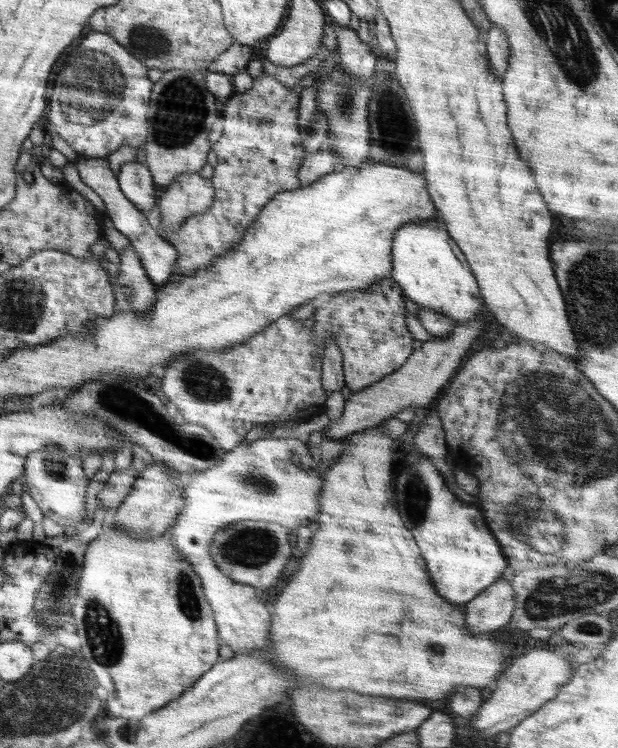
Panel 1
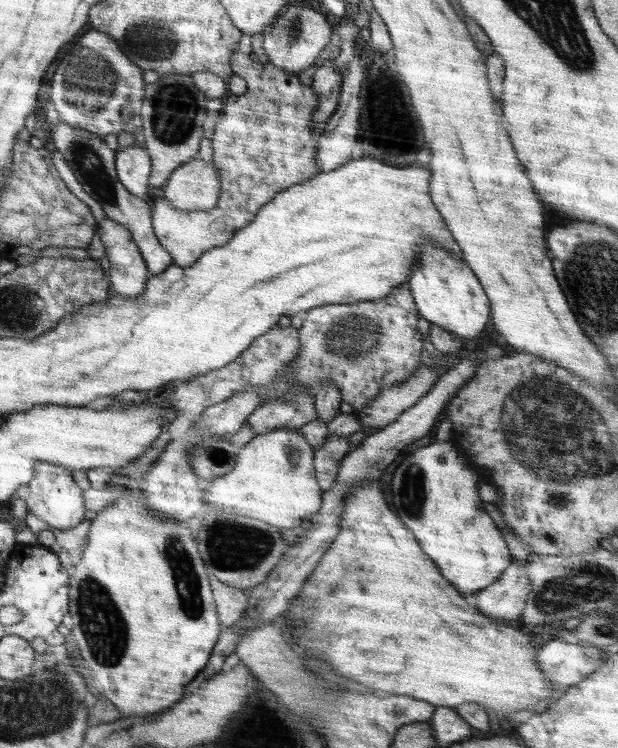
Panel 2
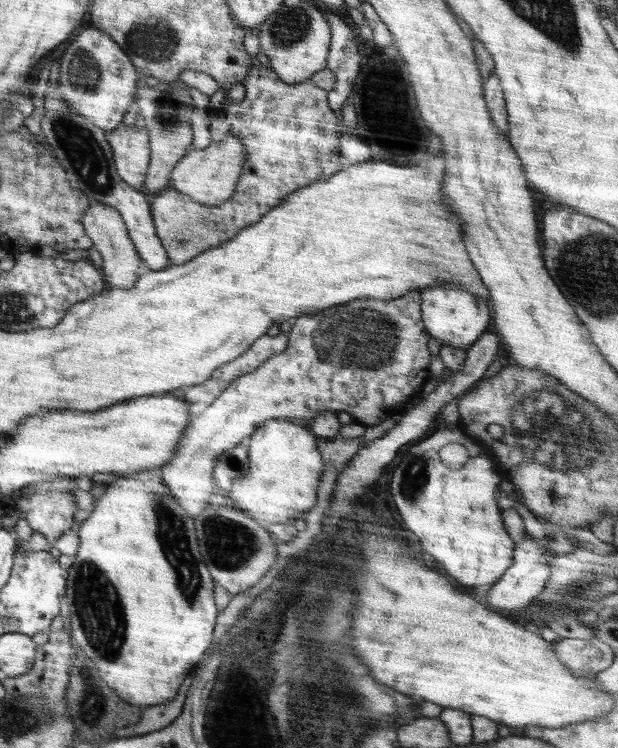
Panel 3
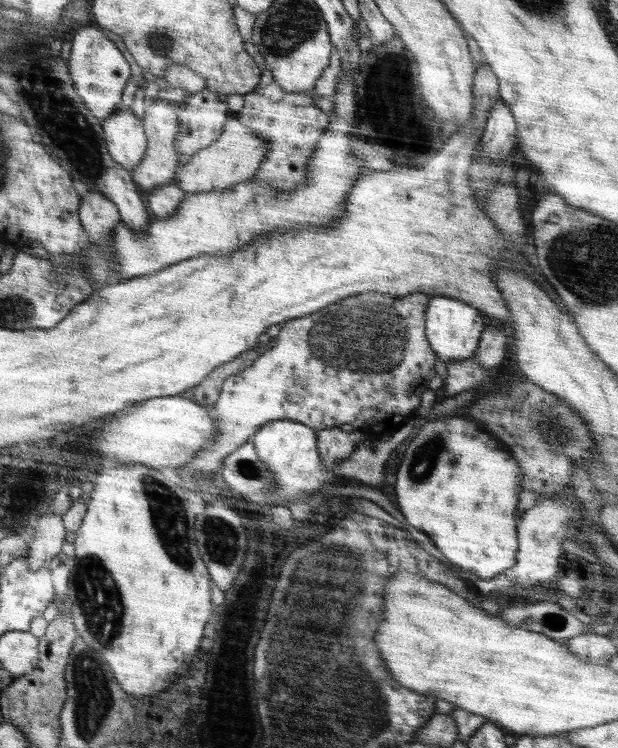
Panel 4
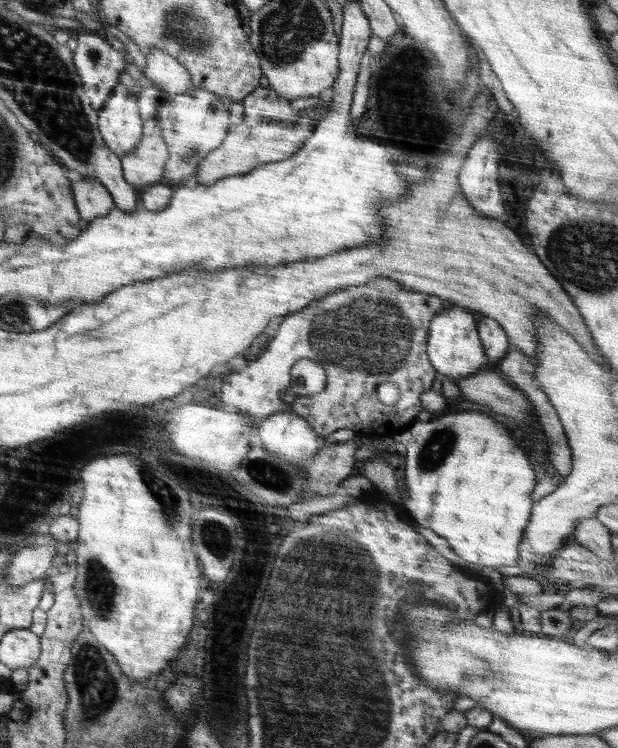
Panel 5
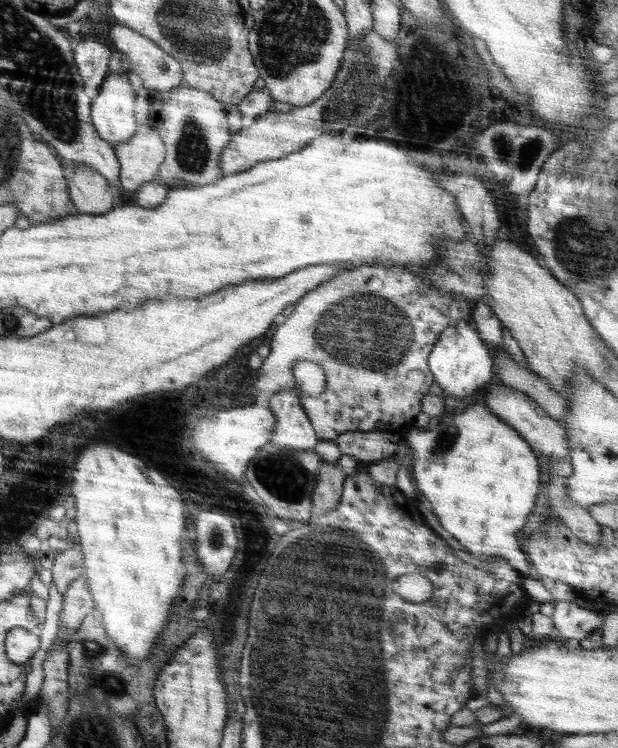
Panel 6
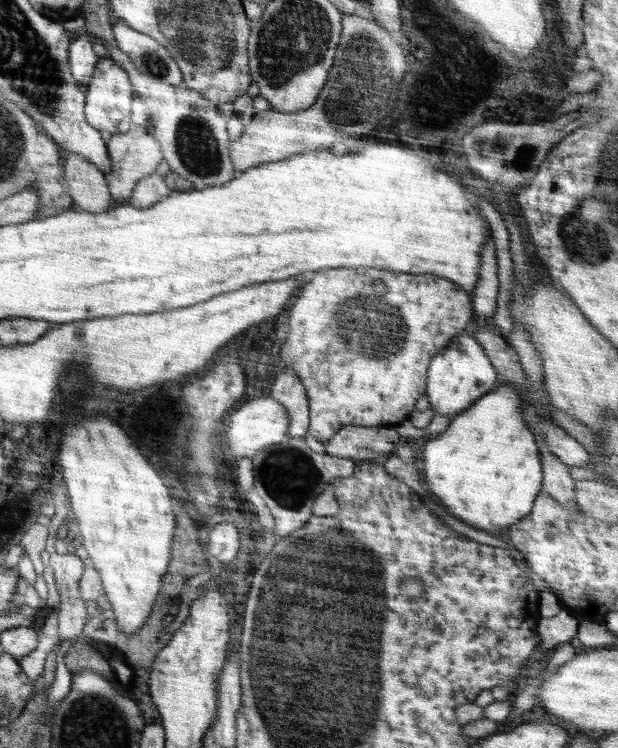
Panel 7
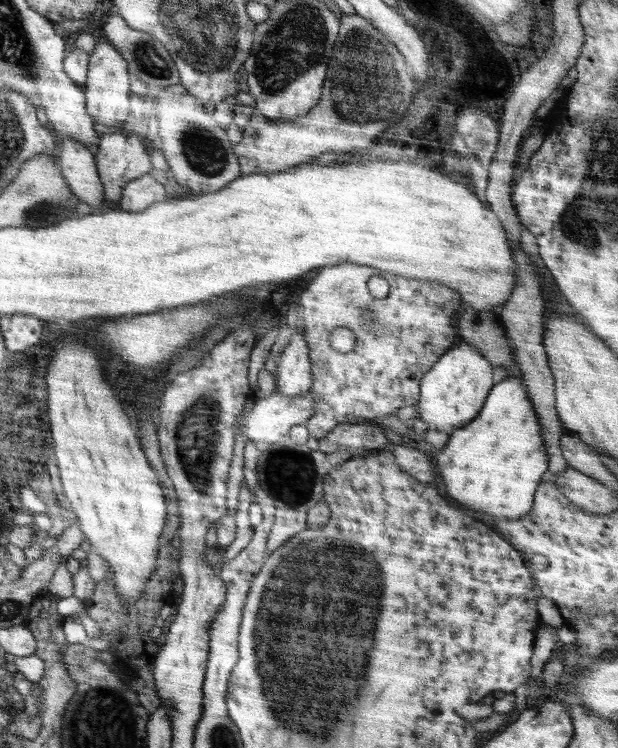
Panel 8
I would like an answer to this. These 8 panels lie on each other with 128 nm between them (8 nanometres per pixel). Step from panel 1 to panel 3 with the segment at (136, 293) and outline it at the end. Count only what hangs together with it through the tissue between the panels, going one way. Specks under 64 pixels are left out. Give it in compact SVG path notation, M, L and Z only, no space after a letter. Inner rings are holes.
M90 203L90 206L84 211L81 218L84 225L86 236L93 242L94 248L102 256L102 273L109 288L120 287L128 288L134 286L142 274L140 264L142 259L136 250L135 244L130 240L126 223L121 214L112 207L102 203Z

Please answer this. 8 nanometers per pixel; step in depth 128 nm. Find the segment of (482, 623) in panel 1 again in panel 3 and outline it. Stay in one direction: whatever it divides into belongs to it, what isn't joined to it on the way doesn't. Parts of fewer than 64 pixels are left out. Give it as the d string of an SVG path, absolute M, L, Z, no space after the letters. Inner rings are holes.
M526 533L526 538L522 542L515 544L513 552L512 566L491 586L484 590L488 592L487 606L497 612L517 612L526 607L530 607L536 601L537 596L543 591L551 575L550 565L547 557L550 551L540 550L545 546L543 541L530 538Z

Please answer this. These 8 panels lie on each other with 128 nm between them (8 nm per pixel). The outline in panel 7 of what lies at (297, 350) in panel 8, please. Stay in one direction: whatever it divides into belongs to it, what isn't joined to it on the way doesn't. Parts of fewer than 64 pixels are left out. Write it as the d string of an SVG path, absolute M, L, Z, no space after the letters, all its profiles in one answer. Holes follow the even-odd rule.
M292 369L278 371L269 395L275 398L289 414L288 440L304 440L309 433L309 398L304 385Z

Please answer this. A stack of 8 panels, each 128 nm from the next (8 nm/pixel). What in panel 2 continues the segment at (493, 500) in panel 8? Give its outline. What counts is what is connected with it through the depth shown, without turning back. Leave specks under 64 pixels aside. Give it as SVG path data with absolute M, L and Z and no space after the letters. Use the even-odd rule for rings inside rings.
M451 439L446 442L435 441L416 449L412 456L398 466L392 476L392 504L398 518L412 530L414 538L440 568L442 576L449 580L463 597L470 600L479 590L496 582L512 561L501 529L494 526L492 518L483 507L478 493L481 480L474 470L475 468L468 464L465 454L456 448Z

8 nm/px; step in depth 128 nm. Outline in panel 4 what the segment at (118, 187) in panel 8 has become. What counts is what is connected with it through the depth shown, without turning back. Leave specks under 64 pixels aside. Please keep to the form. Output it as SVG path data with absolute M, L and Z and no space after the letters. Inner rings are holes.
M157 96L154 103L145 109L142 121L148 148L143 159L131 170L131 179L140 189L155 190L160 186L171 184L178 173L179 154L176 152L176 136L180 132L179 120L175 113L176 102Z

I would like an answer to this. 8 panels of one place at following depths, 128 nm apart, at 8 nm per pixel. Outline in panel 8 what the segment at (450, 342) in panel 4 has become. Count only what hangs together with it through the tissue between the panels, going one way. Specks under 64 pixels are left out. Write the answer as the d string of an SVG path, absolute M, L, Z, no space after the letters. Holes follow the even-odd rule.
M461 339L440 356L435 364L432 365L432 368L422 377L419 386L418 416L424 421L427 428L436 428L450 435L455 431L455 428L462 428L476 418L485 403L490 389L495 385L492 367L475 346Z

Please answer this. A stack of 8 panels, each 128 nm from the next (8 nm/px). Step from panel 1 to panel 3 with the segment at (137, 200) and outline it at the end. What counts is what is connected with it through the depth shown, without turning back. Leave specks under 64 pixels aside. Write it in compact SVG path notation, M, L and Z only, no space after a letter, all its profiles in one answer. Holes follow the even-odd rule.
M122 123L107 132L107 140L120 178L138 190L143 185L150 162L147 132Z

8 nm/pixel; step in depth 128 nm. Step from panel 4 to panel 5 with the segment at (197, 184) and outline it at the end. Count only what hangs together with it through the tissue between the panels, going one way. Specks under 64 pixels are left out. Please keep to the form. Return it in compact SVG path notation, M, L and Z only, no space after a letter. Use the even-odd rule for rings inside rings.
M332 88L322 91L319 97L324 102L323 105L308 107L300 111L298 120L291 125L278 121L264 121L255 127L249 127L243 122L238 124L231 123L228 135L226 135L222 144L218 148L211 150L198 166L197 174L195 174L192 183L211 185L227 176L246 174L261 164L286 160L298 149L301 149L304 142L310 138L312 129L325 117L325 112L331 107L331 102L333 101Z

